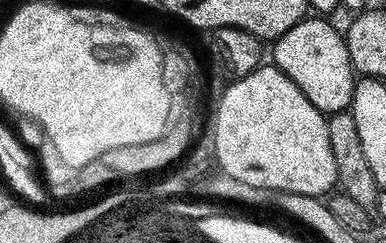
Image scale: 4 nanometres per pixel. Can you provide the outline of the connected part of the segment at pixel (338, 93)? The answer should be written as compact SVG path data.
M305 18L299 20L286 34L282 34L271 45L275 67L306 94L306 98L319 112L331 114L345 111L352 102L354 73L350 54L341 29L327 24L324 18Z

